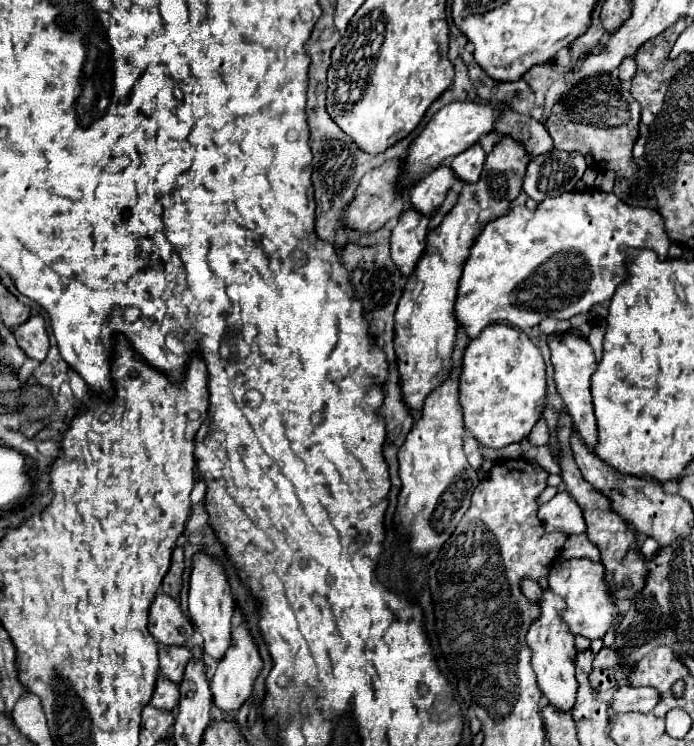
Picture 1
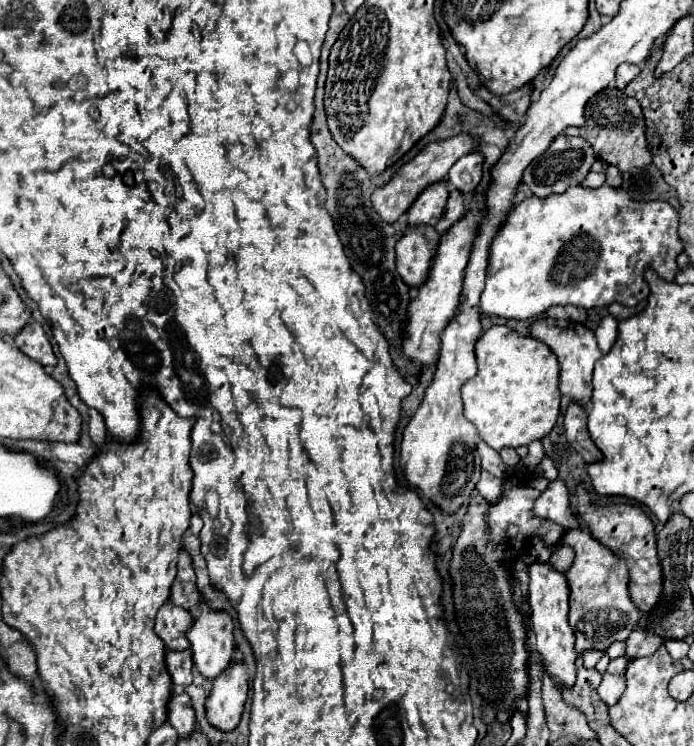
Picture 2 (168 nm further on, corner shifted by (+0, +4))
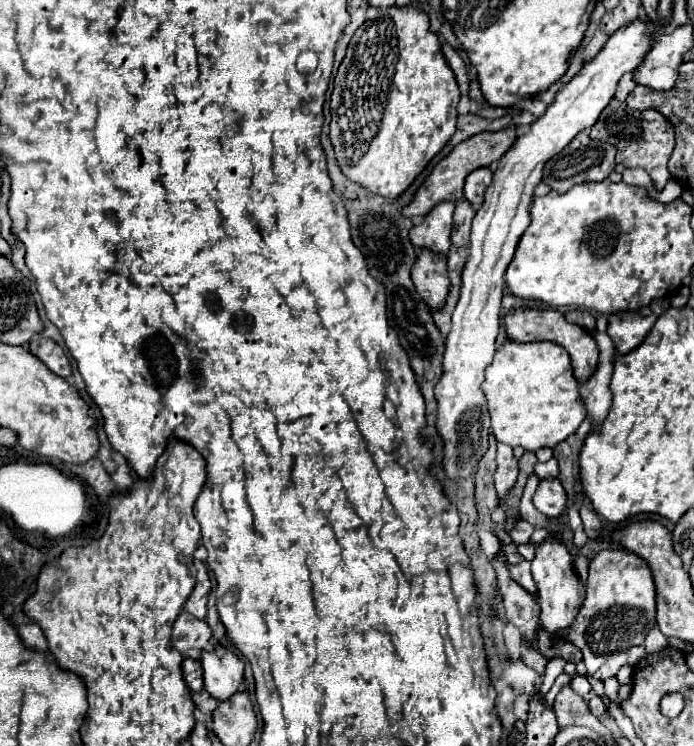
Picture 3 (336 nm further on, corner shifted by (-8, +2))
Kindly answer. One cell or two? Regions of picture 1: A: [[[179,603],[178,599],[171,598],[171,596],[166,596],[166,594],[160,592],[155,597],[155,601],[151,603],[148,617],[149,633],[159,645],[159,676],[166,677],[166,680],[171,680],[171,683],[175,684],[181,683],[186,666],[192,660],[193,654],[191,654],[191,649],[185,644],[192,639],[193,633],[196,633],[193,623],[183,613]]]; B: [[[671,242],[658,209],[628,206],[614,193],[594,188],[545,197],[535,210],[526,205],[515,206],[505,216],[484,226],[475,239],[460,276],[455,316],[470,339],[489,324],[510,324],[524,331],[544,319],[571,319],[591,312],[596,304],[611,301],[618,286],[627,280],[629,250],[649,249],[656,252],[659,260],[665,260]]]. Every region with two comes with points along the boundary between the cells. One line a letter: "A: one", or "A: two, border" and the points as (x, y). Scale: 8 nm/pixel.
A: two, border (184, 645), (164, 646), (161, 644), (159, 646)
B: one

